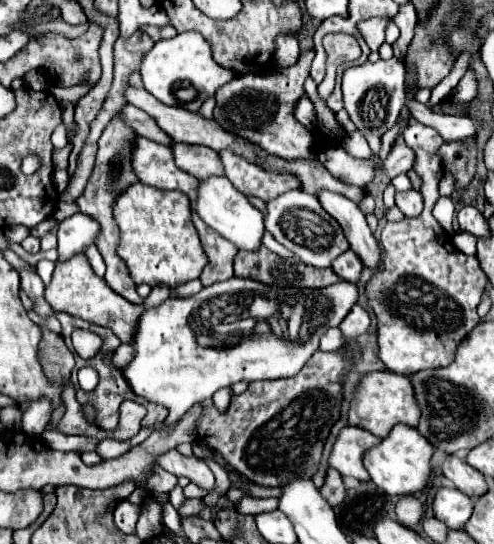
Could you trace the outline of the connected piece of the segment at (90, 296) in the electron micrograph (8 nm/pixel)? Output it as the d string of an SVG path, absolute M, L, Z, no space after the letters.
M78 253L78 257L70 257L70 261L56 261L52 281L44 289L44 299L50 303L52 311L56 311L56 313L64 311L64 313L76 315L80 319L86 319L90 323L98 323L102 327L108 327L116 333L116 337L122 343L130 343L140 313L150 309L150 307L160 305L168 297L170 297L170 289L168 289L168 285L162 285L162 287L154 287L152 293L144 299L142 305L134 305L134 303L126 301L124 297L114 293L102 277L98 277L92 271L92 267L88 265L88 259L86 259L84 253Z

